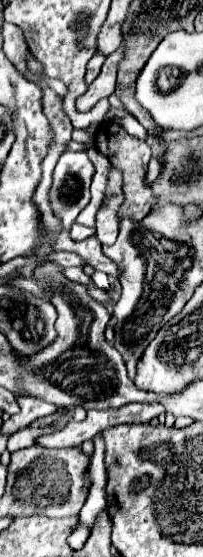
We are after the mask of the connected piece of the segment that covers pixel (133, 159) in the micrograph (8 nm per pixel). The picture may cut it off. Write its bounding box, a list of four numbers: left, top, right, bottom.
[96,124,156,220]

